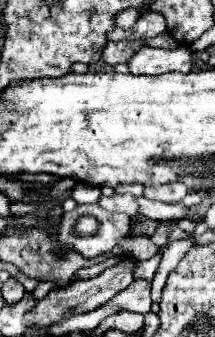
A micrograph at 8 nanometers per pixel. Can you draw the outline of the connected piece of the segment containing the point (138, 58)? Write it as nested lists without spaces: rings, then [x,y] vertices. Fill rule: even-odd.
[[[143,44],[129,60],[131,74],[147,74],[147,76],[159,76],[165,72],[187,74],[191,68],[193,68],[191,52],[185,46],[177,50],[161,50]]]

